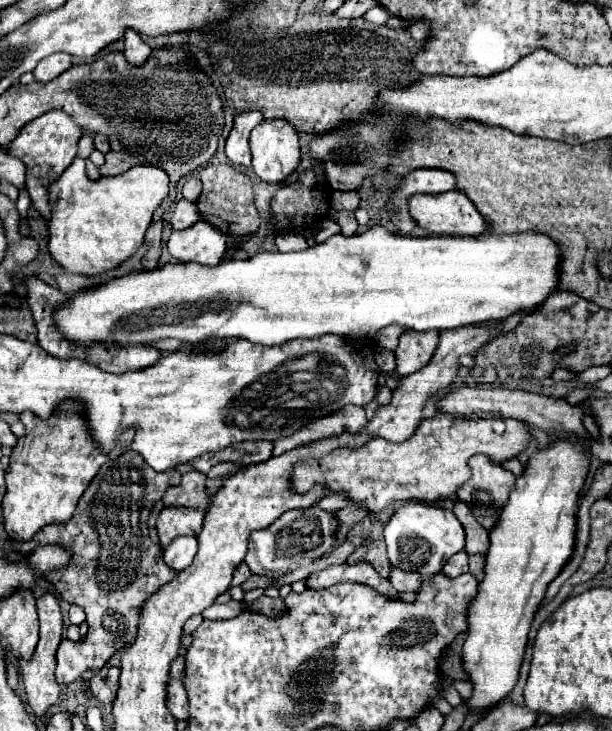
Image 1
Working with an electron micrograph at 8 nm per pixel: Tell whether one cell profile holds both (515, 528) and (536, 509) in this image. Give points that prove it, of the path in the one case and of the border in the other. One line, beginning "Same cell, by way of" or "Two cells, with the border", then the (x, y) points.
Same cell, by way of (521, 519)

